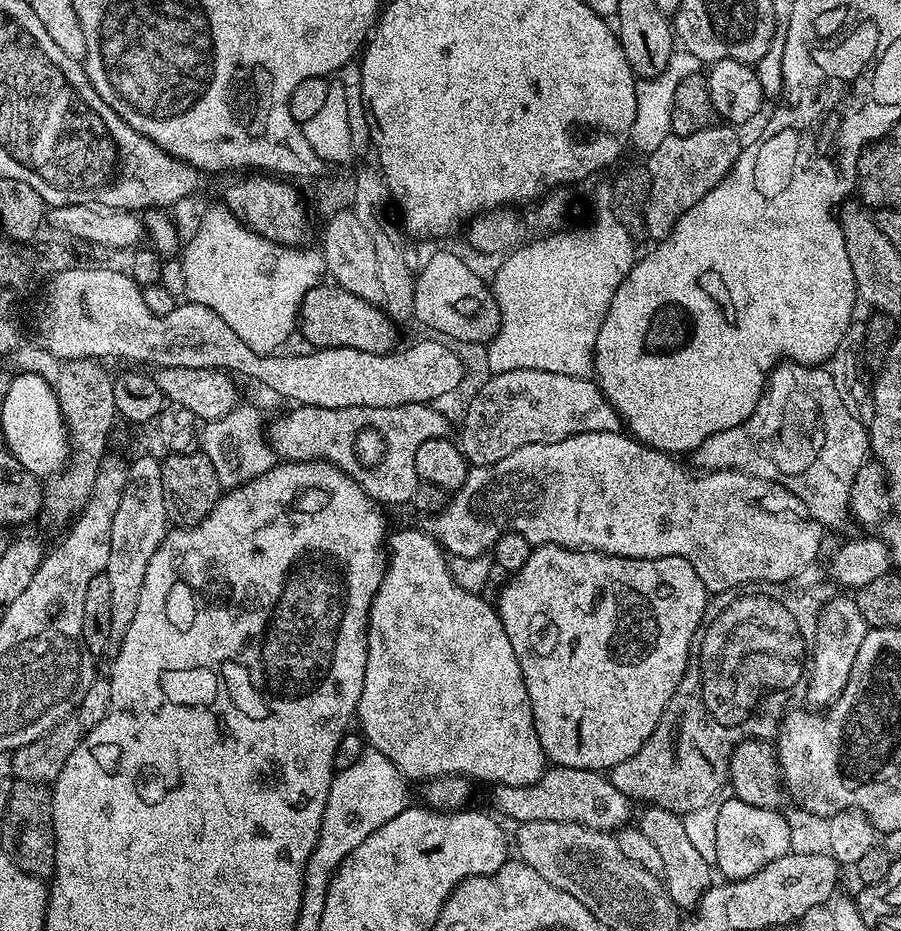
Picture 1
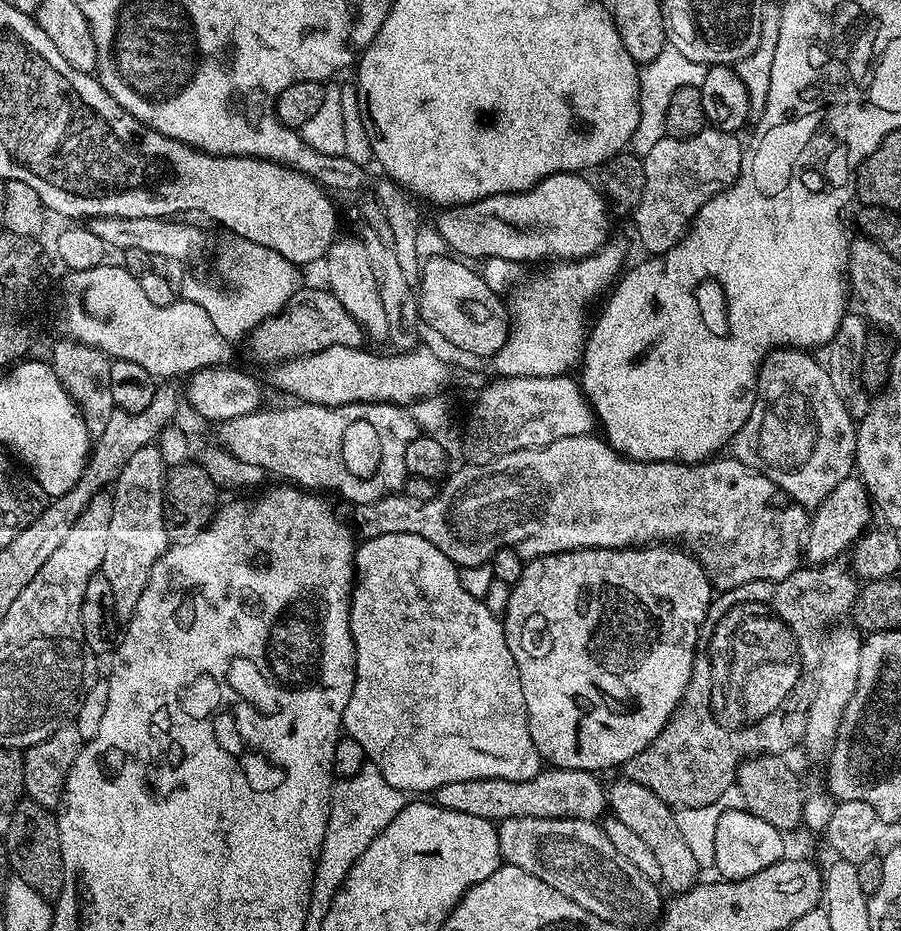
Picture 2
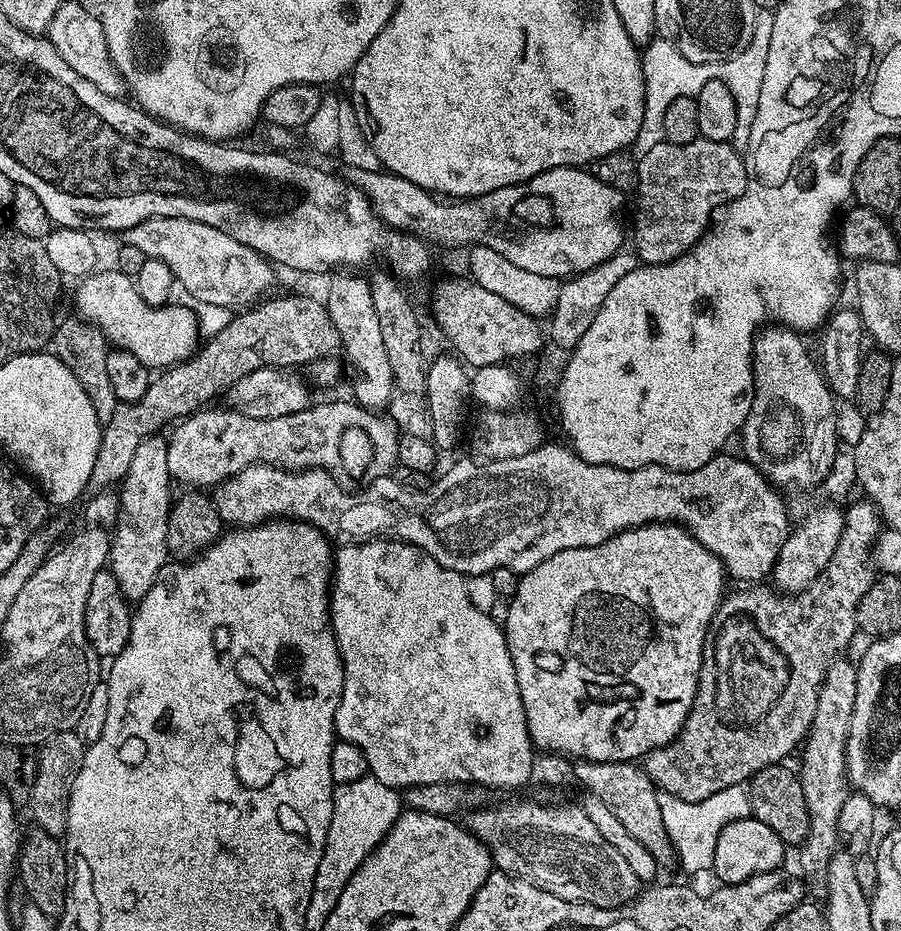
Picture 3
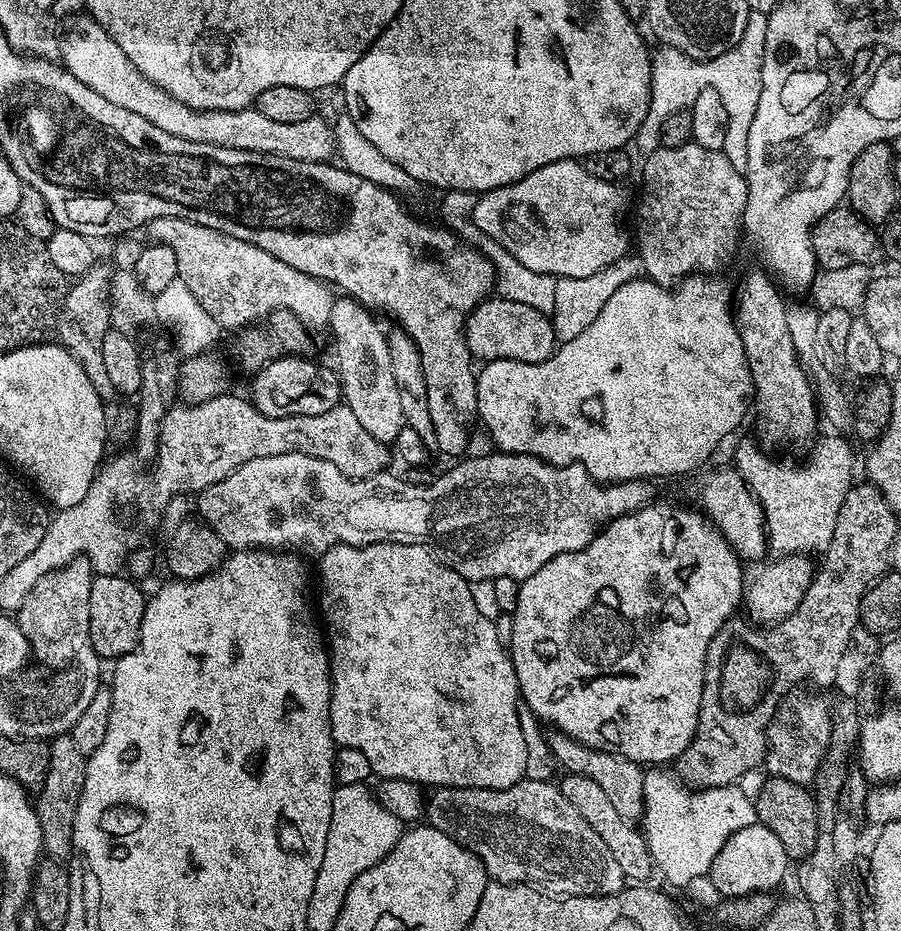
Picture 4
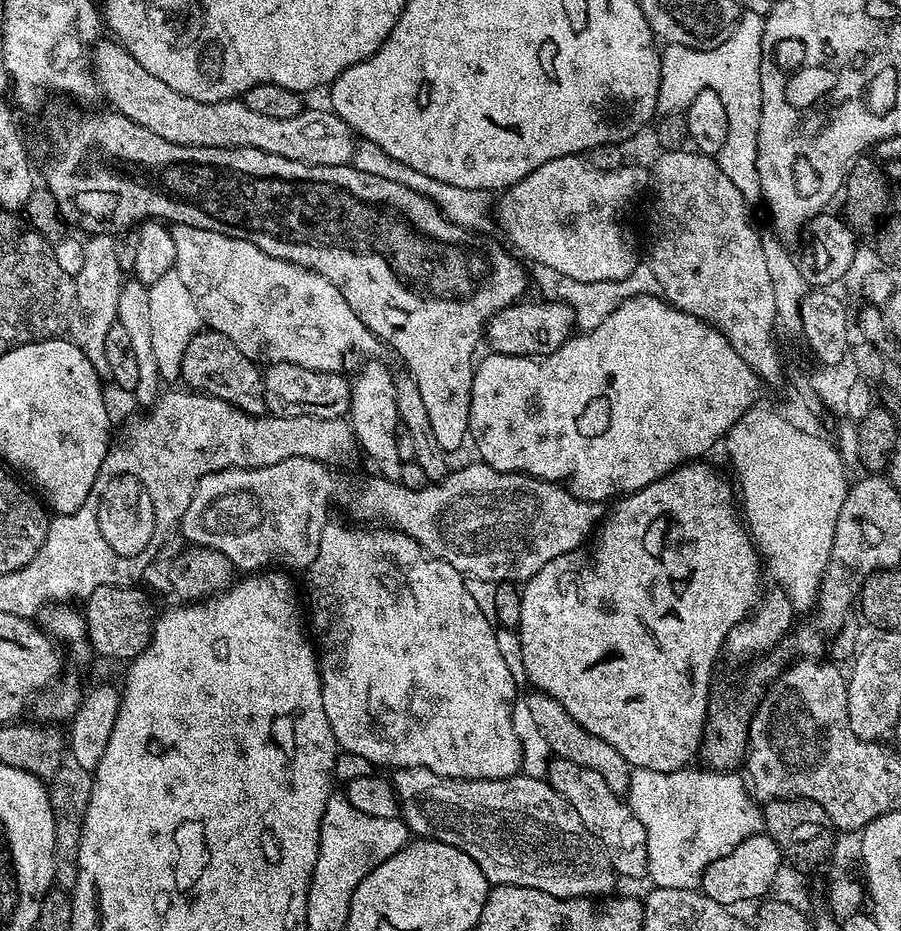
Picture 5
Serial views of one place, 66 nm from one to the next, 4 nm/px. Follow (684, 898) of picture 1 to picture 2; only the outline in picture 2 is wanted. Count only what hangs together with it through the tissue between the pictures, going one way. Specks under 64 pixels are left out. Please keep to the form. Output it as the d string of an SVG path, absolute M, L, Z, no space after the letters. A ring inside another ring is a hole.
M627 778L619 779L612 785L609 783L606 788L611 815L626 822L626 826L630 826L630 830L634 830L634 834L638 834L638 838L642 838L642 842L646 842L650 850L654 850L654 858L658 861L658 867L662 869L663 887L668 887L669 893L672 894L687 892L697 883L696 875L701 875L702 869L691 853L690 846L686 846L682 830L678 830L673 809L669 808L666 802L662 802L662 798L654 794L654 790L646 790L646 786Z

